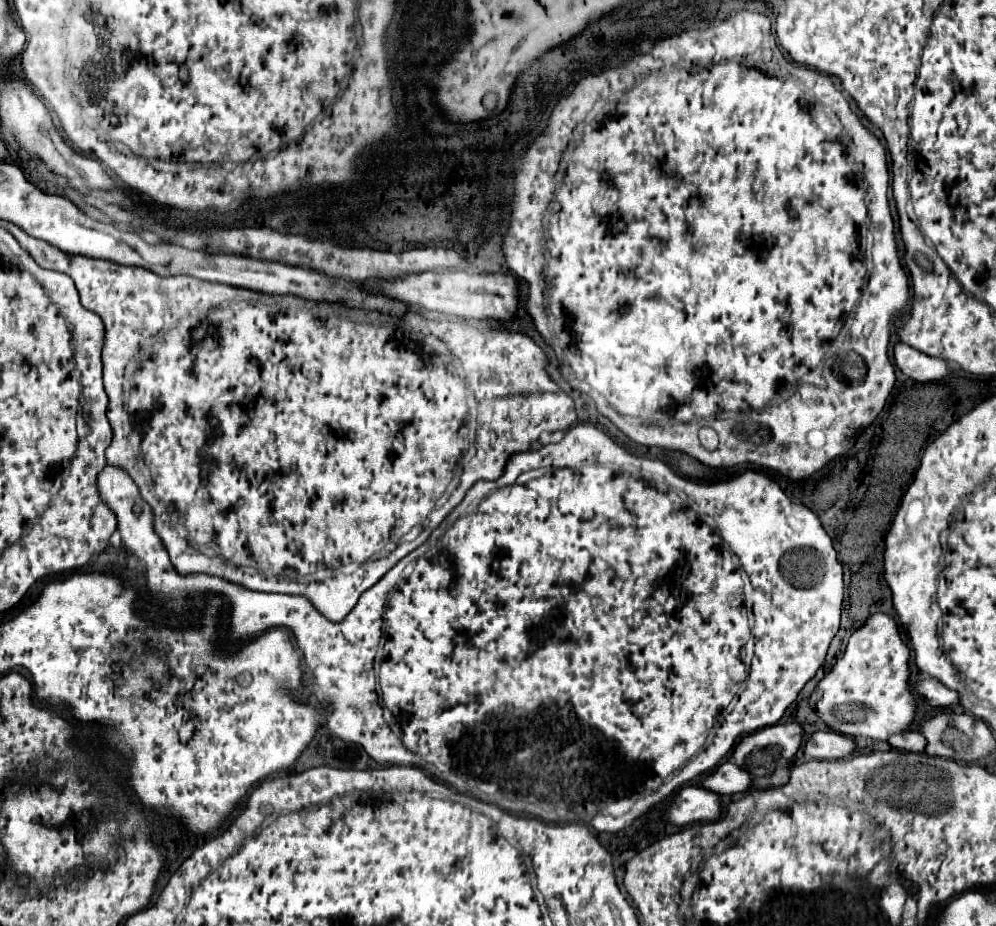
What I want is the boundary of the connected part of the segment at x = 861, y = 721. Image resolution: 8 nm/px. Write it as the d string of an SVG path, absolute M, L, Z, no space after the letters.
M889 614L869 616L867 622L851 634L843 658L837 660L835 668L817 684L817 688L811 696L811 706L817 710L817 714L829 728L833 728L835 732L847 734L847 736L889 740L889 736L903 734L913 726L917 702L915 702L915 696L913 696L911 684L909 684L909 676L911 676L909 648L899 636L901 634L899 634L897 622Z

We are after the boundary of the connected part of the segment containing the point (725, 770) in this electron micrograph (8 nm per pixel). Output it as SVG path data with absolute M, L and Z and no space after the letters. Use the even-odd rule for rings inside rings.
M725 762L713 774L709 774L701 786L717 794L739 794L751 786L751 774L733 762Z

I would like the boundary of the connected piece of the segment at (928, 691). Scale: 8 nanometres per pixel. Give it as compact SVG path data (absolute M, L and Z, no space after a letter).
M925 678L921 680L917 686L915 686L915 692L919 696L925 696L927 702L931 706L937 706L937 708L951 708L951 706L957 706L959 704L959 694L955 690L949 690L945 688L939 680L935 678Z

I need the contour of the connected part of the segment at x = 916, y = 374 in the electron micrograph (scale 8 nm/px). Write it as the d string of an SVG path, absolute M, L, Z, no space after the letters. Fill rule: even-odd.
M903 342L895 344L893 356L895 356L897 368L905 376L909 376L917 382L933 382L933 380L943 380L949 376L947 364L941 358L931 358Z

